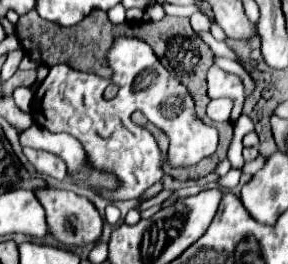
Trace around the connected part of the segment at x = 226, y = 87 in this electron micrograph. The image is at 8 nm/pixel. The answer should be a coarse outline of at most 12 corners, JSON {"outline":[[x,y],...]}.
{"outline":[[213,66],[209,98],[231,98],[231,122],[241,114],[245,90],[235,74]]}

